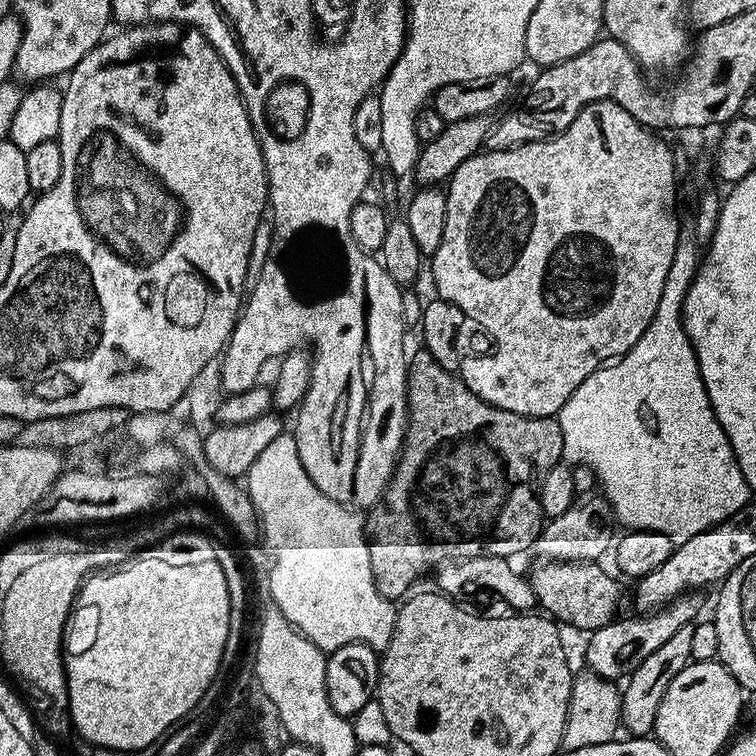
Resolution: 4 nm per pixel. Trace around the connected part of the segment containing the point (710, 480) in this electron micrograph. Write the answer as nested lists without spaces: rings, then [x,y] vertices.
[[[665,298],[660,300],[658,310],[654,310],[654,318],[650,318],[650,326],[646,326],[642,338],[638,338],[638,342],[634,342],[634,346],[624,356],[605,364],[594,374],[590,374],[590,378],[586,378],[586,382],[582,382],[582,386],[578,386],[578,390],[574,390],[574,394],[570,394],[566,406],[562,406],[562,410],[558,413],[558,419],[564,435],[563,459],[569,465],[584,464],[593,471],[599,491],[607,500],[608,505],[612,507],[613,517],[619,523],[621,520],[625,524],[623,526],[625,529],[666,534],[666,538],[670,538],[673,545],[678,545],[694,538],[694,534],[702,534],[707,528],[721,524],[726,518],[730,518],[738,510],[742,510],[742,506],[748,504],[750,499],[748,483],[738,466],[734,450],[710,406],[710,398],[706,394],[706,386],[702,382],[702,374],[698,370],[696,351],[692,349],[692,340],[684,328],[683,299]]]

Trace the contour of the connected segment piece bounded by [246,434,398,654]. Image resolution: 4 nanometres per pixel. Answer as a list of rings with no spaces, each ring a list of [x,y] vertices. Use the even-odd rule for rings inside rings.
[[[292,434],[274,438],[274,442],[270,442],[270,446],[258,454],[254,466],[250,466],[248,471],[246,487],[248,497],[254,502],[258,528],[262,533],[262,547],[270,561],[266,588],[272,595],[271,603],[301,635],[324,653],[330,654],[347,644],[365,644],[377,654],[383,653],[390,646],[398,608],[380,593],[374,582],[365,517],[359,511],[326,498],[326,494],[322,494],[318,486],[310,482],[310,474],[306,474],[298,458],[296,438]]]

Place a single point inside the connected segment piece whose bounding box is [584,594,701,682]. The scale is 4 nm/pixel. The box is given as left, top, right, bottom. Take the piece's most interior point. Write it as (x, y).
(614, 651)

